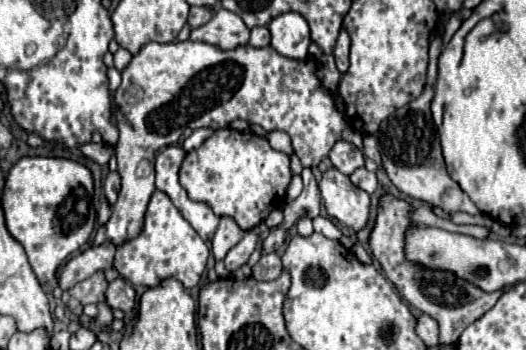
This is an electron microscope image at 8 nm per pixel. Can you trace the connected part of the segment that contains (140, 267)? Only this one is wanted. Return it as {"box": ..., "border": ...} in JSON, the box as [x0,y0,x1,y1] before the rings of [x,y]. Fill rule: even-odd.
{"box":[114,191,210,289],"border":[[[154,191],[144,215],[142,231],[136,237],[128,239],[126,243],[118,245],[114,267],[132,285],[158,287],[162,279],[176,279],[184,285],[184,289],[192,289],[200,283],[208,255],[210,255],[208,245],[180,215],[174,203],[170,203],[170,199],[162,195],[162,191]]]}

